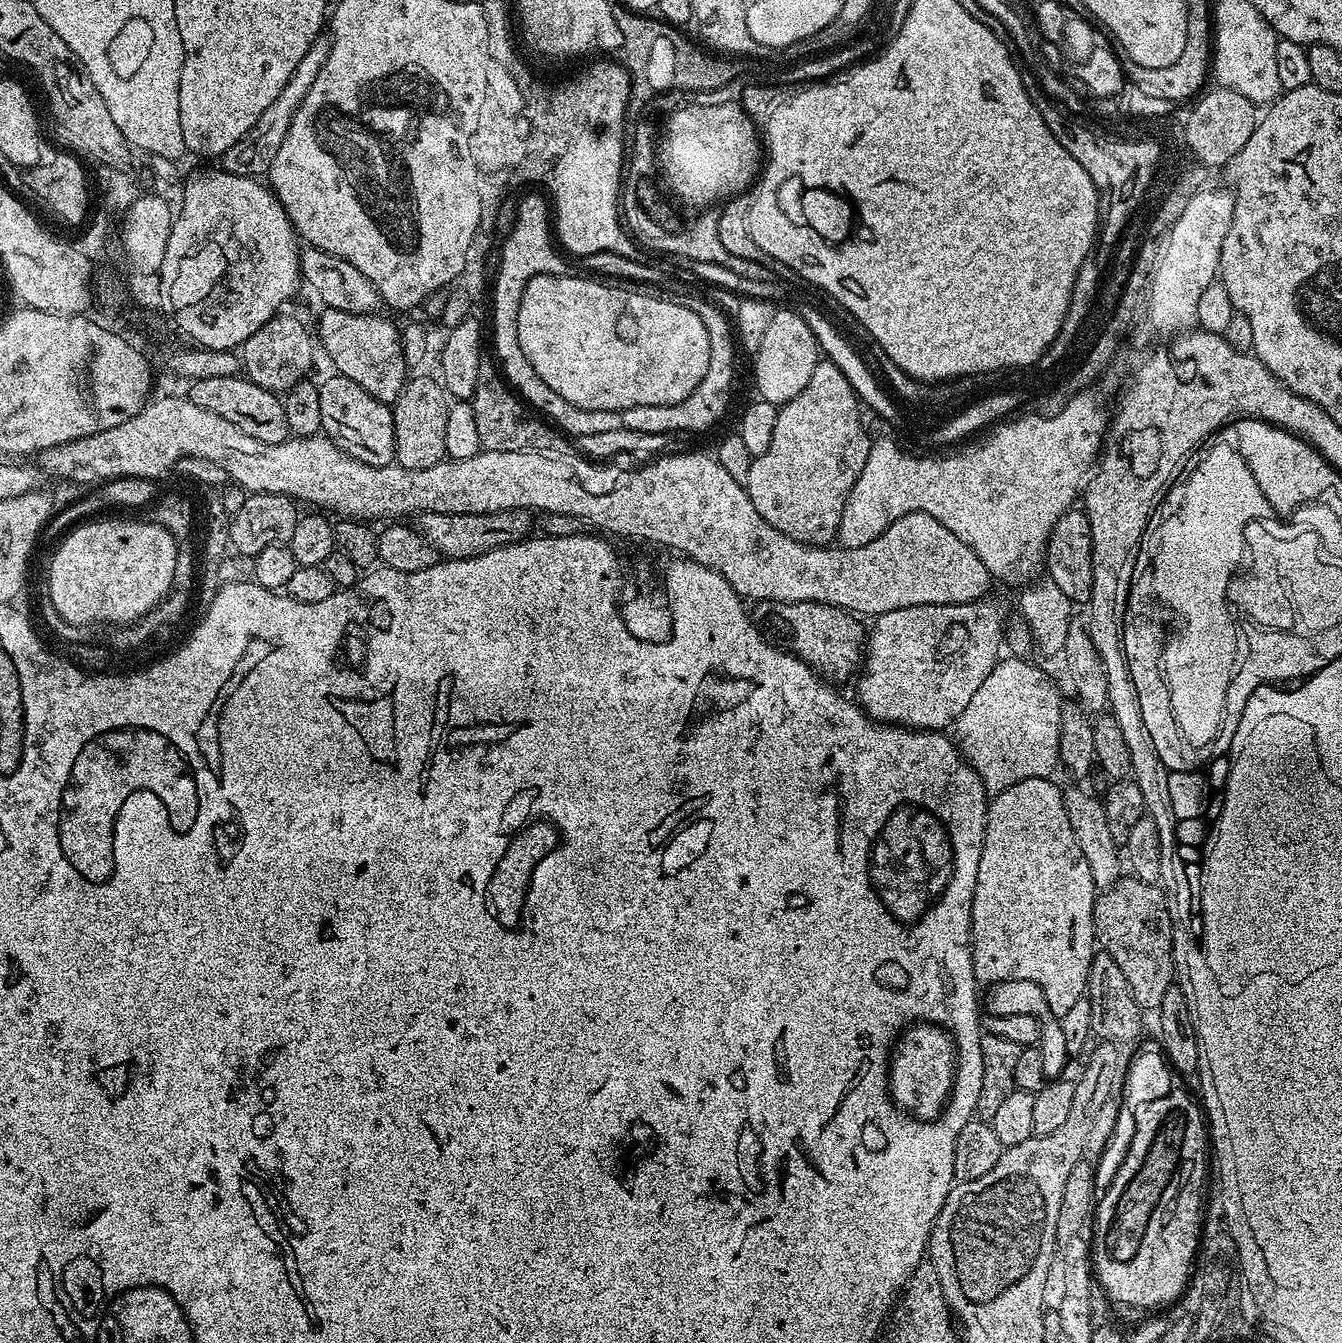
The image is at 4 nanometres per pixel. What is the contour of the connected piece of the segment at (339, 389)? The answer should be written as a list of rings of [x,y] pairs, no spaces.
[[[339,374],[319,381],[318,406],[322,414],[322,432],[346,454],[370,466],[386,466],[396,459],[396,435],[391,407],[374,398],[358,382]]]

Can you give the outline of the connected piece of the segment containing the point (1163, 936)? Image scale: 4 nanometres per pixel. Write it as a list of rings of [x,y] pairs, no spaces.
[[[1122,876],[1096,897],[1092,920],[1097,943],[1112,956],[1124,974],[1131,994],[1145,1011],[1155,1011],[1174,984],[1174,921],[1169,913],[1167,893],[1159,885],[1142,882],[1133,876]]]

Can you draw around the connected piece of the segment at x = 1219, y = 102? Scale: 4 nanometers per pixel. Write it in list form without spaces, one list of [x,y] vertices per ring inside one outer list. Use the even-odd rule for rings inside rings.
[[[1216,86],[1212,90],[1215,96],[1205,91],[1199,97],[1200,100],[1200,120],[1190,120],[1184,122],[1182,126],[1183,143],[1187,151],[1192,151],[1191,155],[1199,163],[1212,170],[1223,169],[1225,164],[1250,142],[1250,134],[1254,134],[1256,121],[1258,119],[1257,105],[1250,102],[1250,98],[1244,98],[1242,94],[1234,94],[1234,90]]]

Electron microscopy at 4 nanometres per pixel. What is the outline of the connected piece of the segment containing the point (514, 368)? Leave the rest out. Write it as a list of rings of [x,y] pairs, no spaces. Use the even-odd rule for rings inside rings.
[[[528,196],[517,206],[516,221],[504,240],[504,249],[500,252],[500,269],[496,272],[496,285],[492,288],[492,328],[496,331],[495,359],[504,379],[536,410],[540,410],[544,404],[546,389],[542,378],[538,378],[538,370],[530,366],[526,354],[522,354],[522,346],[518,346],[518,308],[522,302],[524,287],[526,282],[530,282],[530,278],[545,274],[567,276],[570,272],[567,262],[563,260],[565,257],[554,243],[554,224],[550,219],[549,201],[541,196]]]

